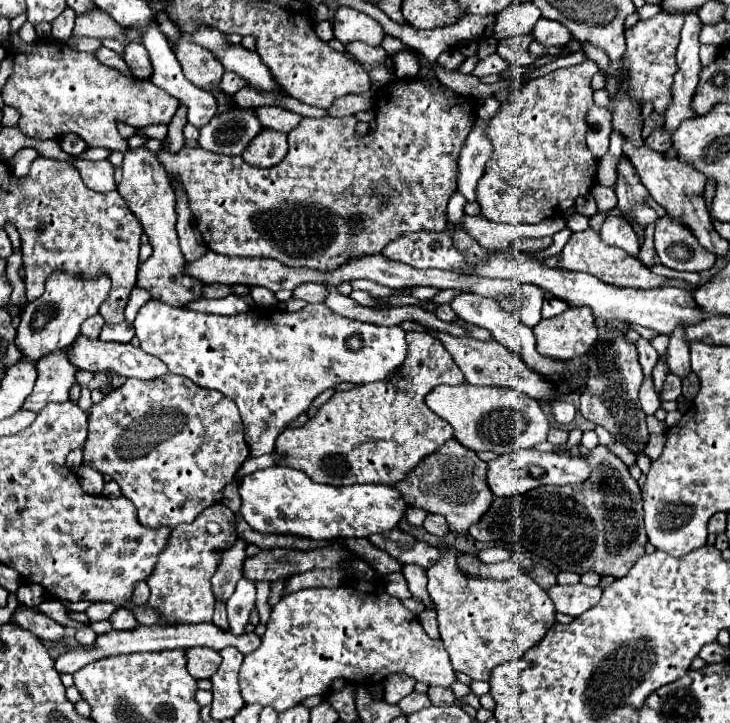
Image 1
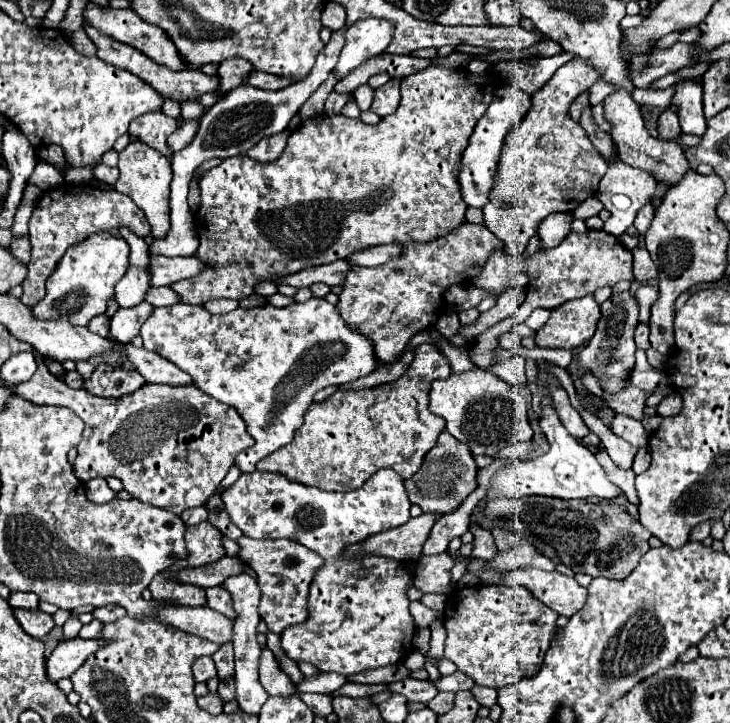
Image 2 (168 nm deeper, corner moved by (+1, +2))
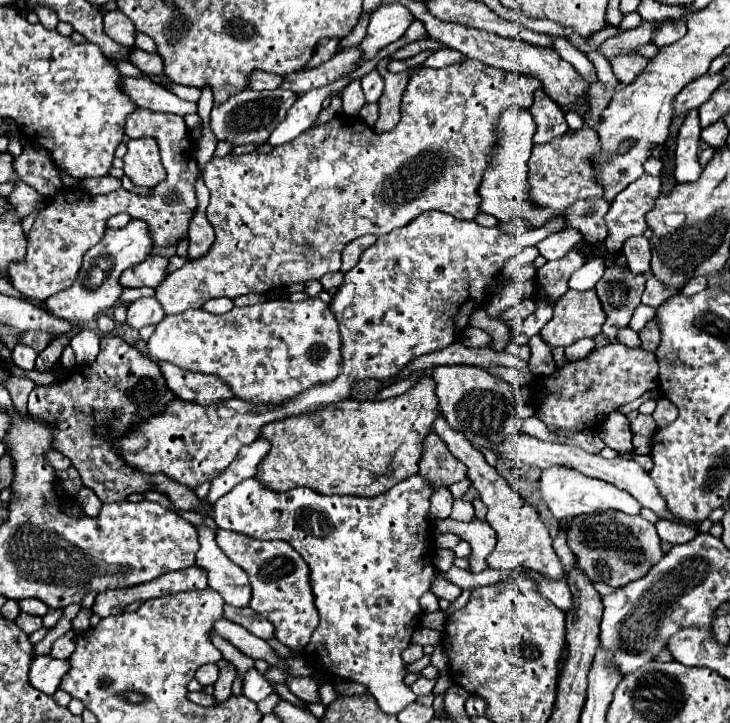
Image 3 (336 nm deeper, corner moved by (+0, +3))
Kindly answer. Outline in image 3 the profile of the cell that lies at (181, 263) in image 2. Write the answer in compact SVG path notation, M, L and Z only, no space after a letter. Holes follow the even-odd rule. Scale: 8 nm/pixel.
M148 256L140 266L124 270L124 274L120 276L120 284L124 288L140 288L140 286L156 288L166 278L166 266L168 266L166 258Z

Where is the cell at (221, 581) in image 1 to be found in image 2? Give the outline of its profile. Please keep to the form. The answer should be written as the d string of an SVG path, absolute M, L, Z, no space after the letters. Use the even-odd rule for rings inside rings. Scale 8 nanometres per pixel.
M221 585L209 587L209 589L207 589L207 605L209 605L211 609L215 609L217 613L229 617L229 619L235 619L233 601L231 601L231 595L227 593L225 587L221 587Z

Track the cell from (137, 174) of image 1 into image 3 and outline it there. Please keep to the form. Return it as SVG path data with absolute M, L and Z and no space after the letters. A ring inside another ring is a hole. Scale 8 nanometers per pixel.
M136 138L128 142L124 156L124 174L142 188L156 186L164 180L164 166L160 162L160 148L154 138Z

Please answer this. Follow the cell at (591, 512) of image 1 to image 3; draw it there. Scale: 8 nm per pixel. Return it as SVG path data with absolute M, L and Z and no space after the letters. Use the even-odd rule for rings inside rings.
M606 512L596 516L576 516L572 526L566 528L566 538L584 574L594 582L606 582L614 588L642 578L664 556L656 526L644 518L634 518L624 512L612 512L612 516Z

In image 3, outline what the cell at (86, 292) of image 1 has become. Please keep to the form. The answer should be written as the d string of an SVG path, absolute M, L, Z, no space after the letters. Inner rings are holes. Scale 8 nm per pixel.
M130 220L120 230L106 230L102 240L84 254L80 278L74 282L74 286L50 296L44 302L46 310L58 318L72 320L78 324L84 324L84 322L92 320L96 314L102 314L104 310L108 310L110 306L114 306L118 302L118 296L124 290L120 286L120 274L128 266L136 266L136 264L144 262L144 258L150 256L152 246L154 246L154 242L148 236L148 224L142 220Z

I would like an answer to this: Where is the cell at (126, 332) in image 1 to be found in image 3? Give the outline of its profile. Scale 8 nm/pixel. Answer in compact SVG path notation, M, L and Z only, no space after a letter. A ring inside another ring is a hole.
M152 296L152 298L138 298L136 302L132 302L128 306L128 324L132 328L142 328L146 324L158 324L164 320L164 308L160 306L160 302Z

